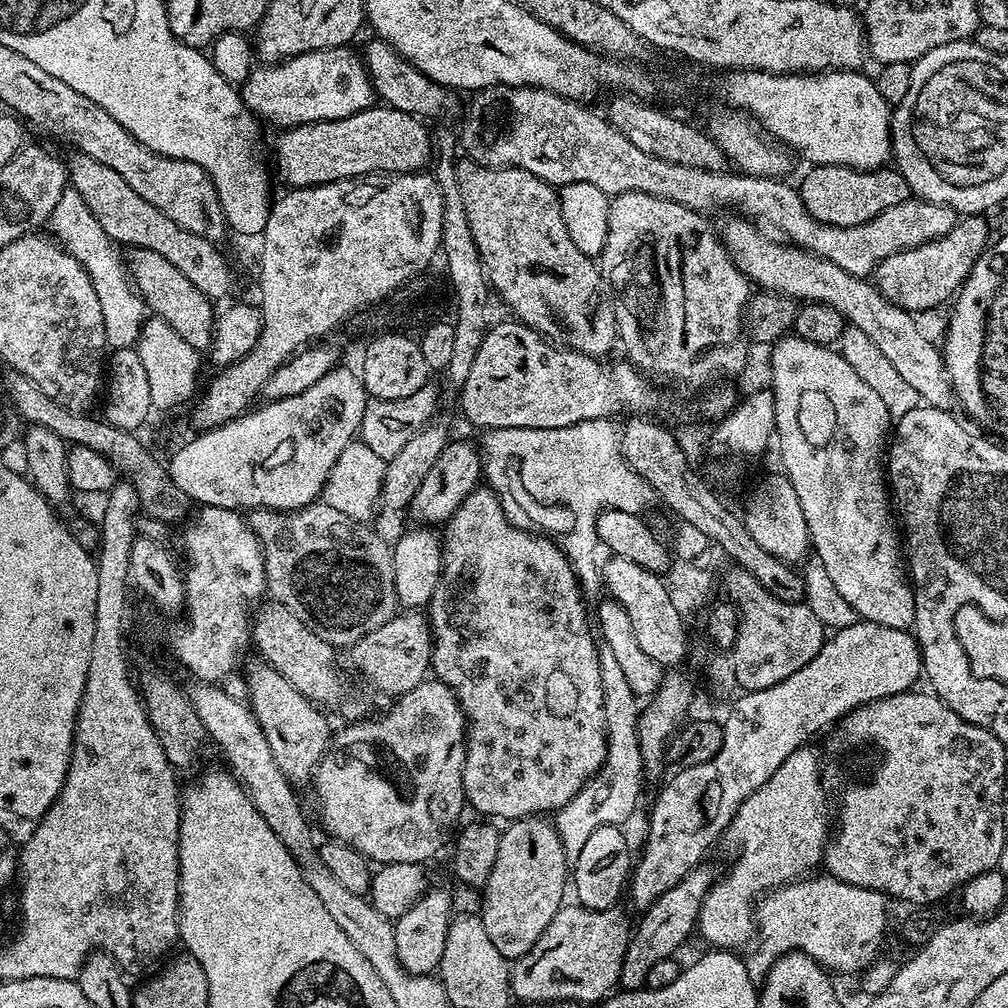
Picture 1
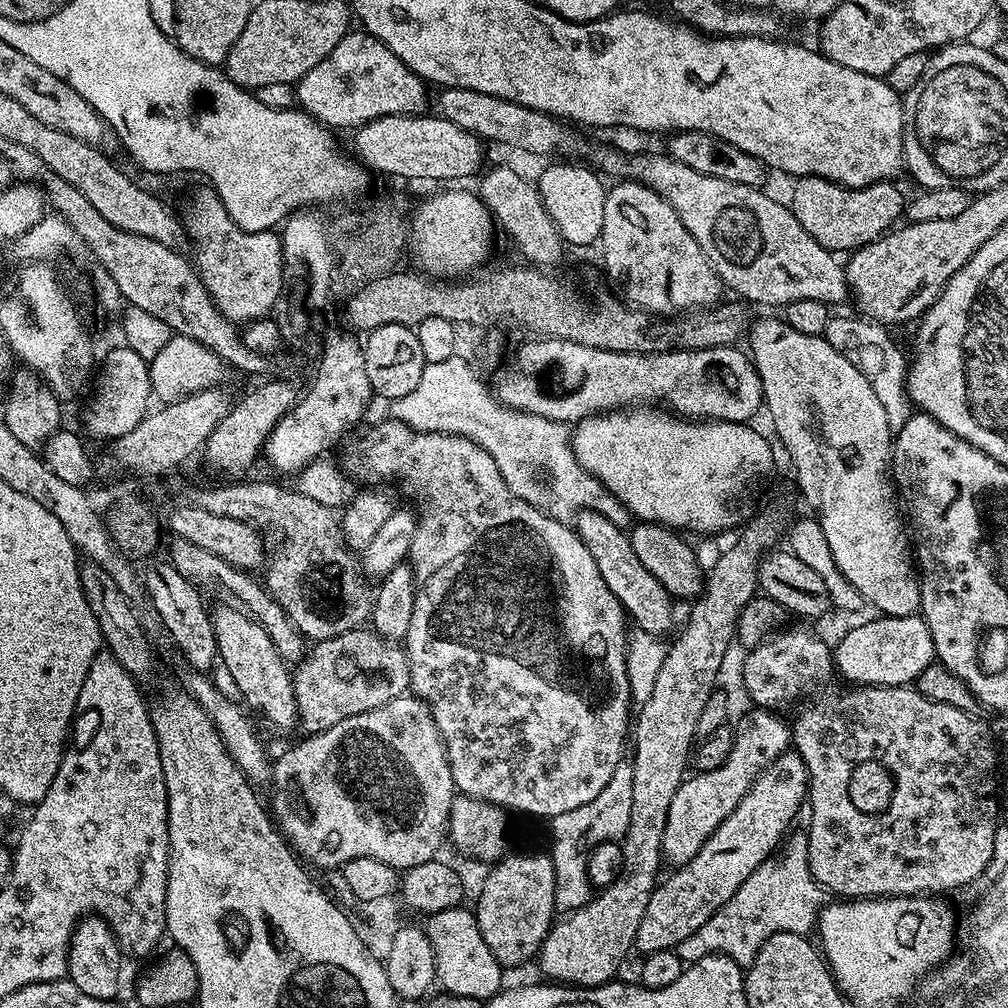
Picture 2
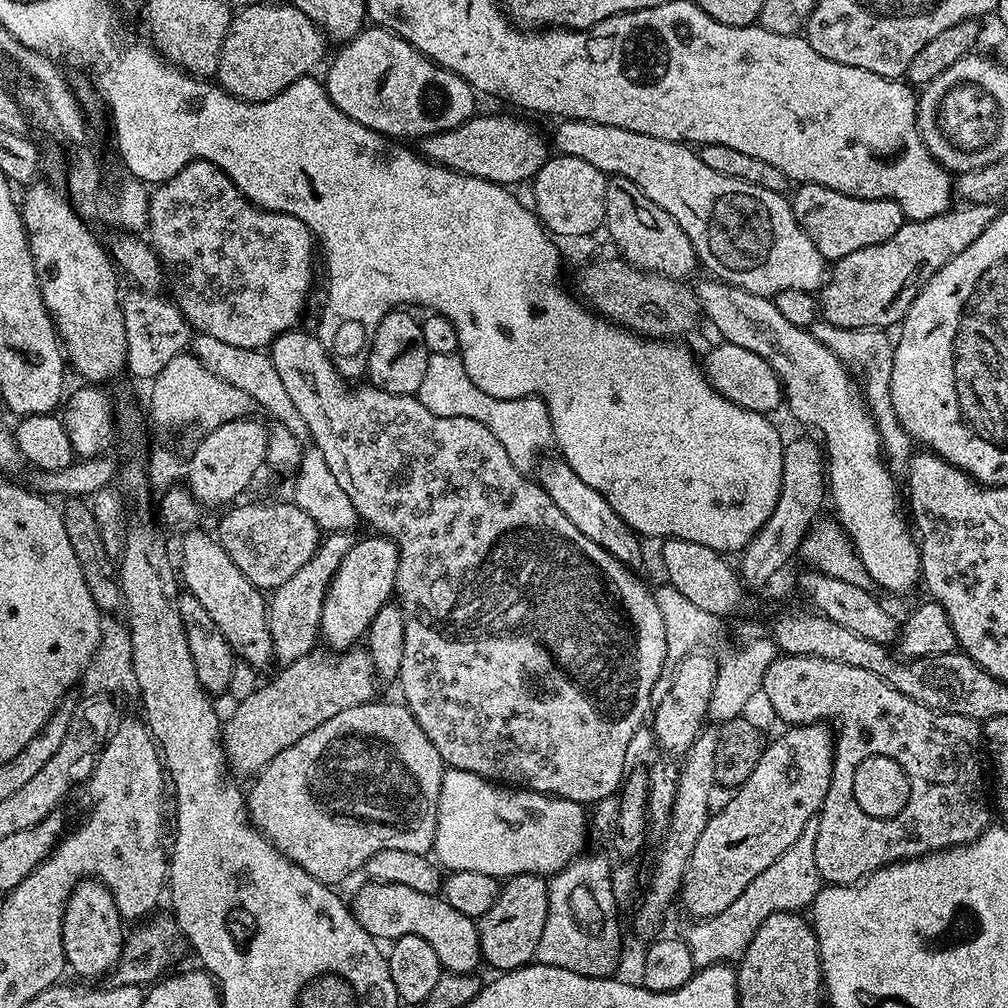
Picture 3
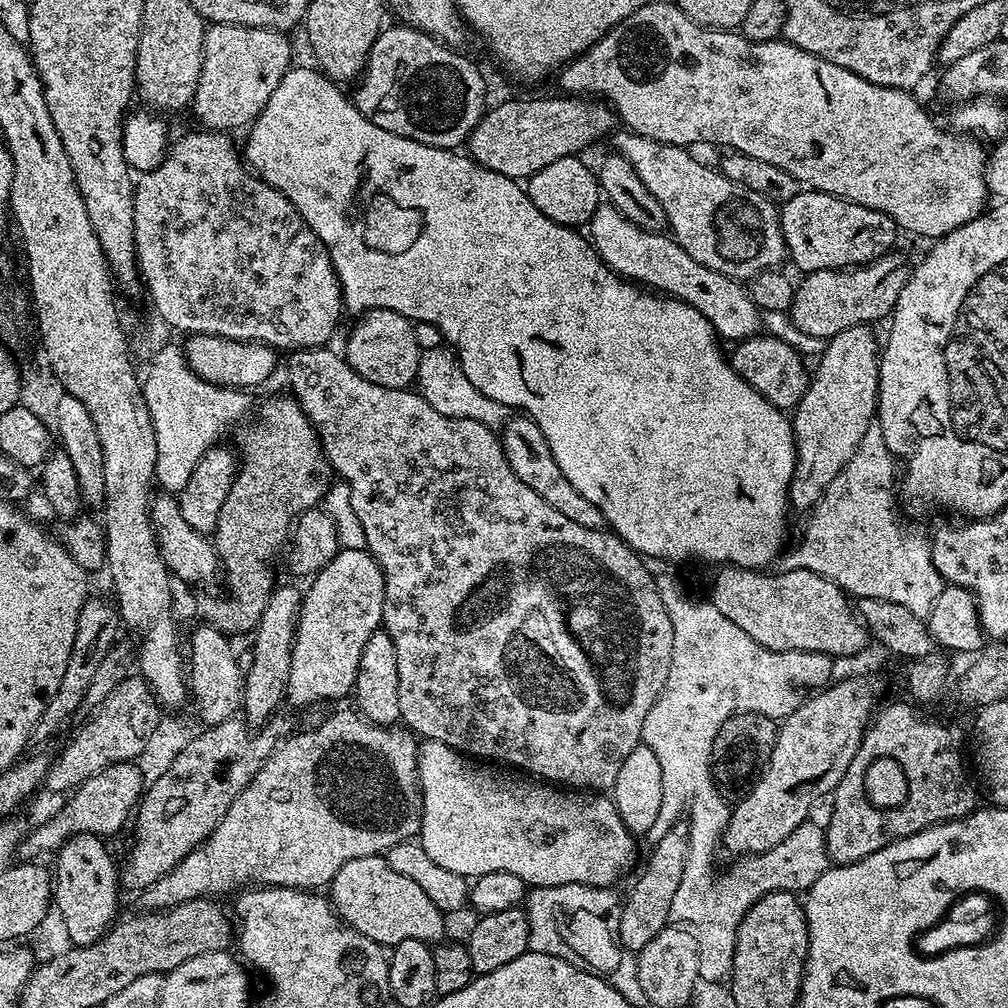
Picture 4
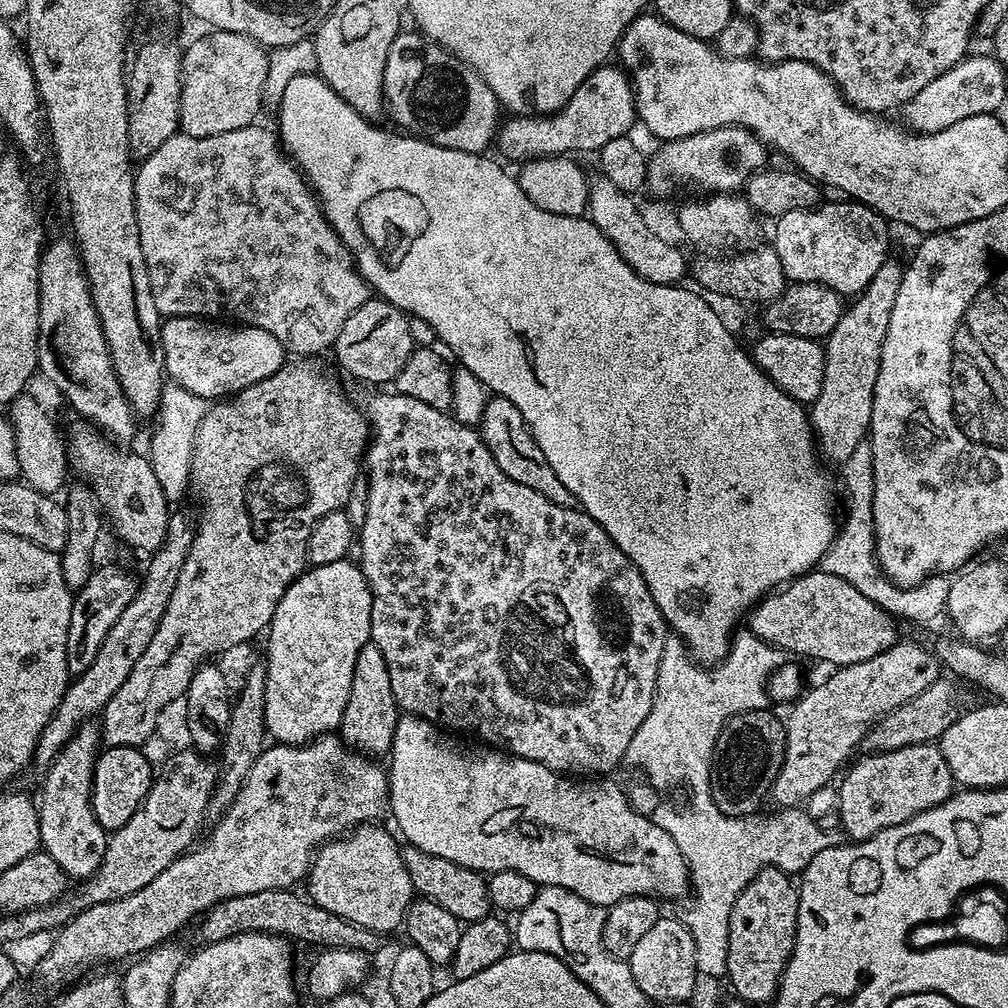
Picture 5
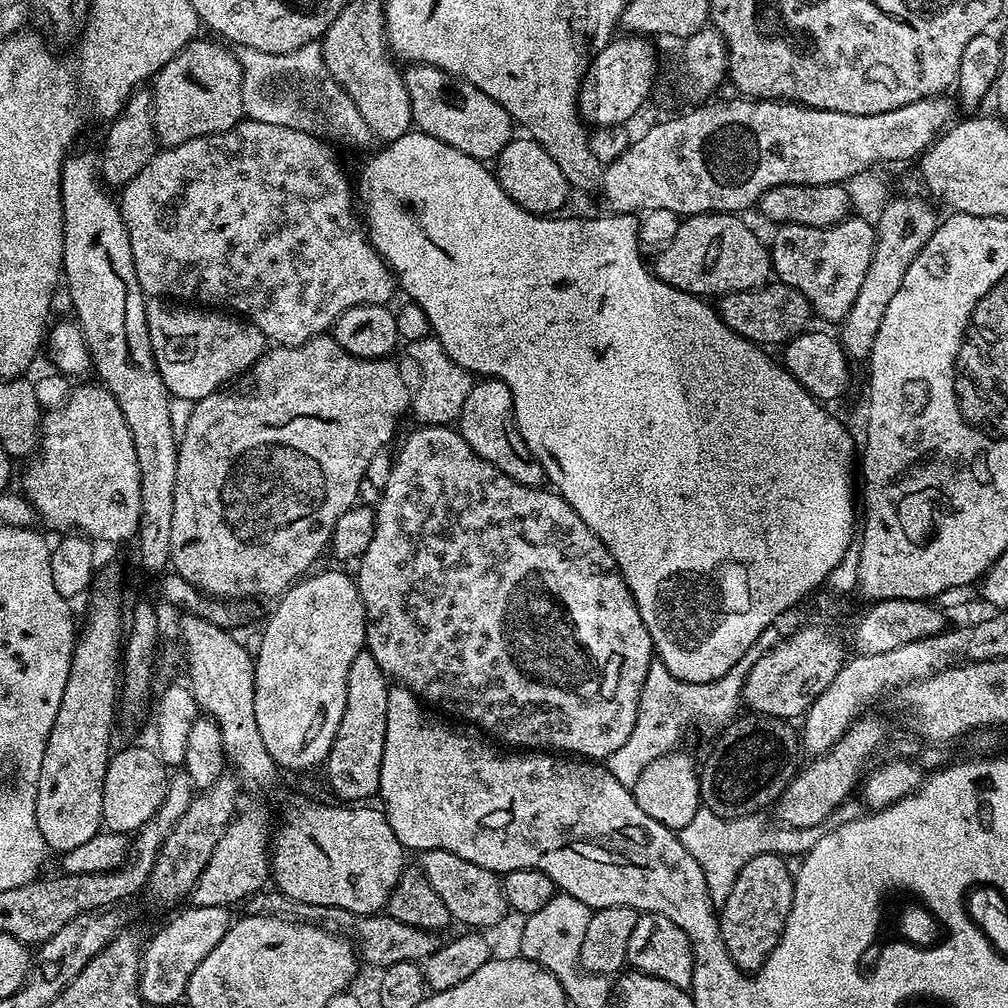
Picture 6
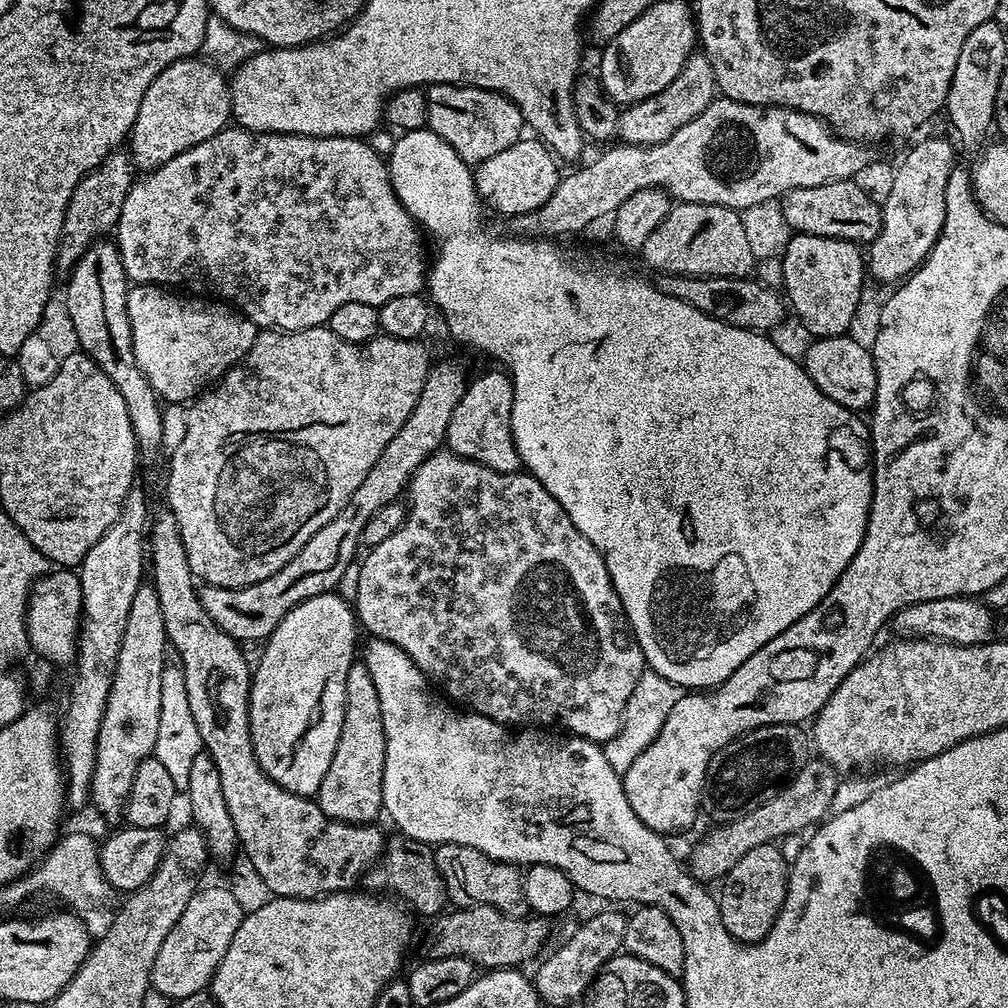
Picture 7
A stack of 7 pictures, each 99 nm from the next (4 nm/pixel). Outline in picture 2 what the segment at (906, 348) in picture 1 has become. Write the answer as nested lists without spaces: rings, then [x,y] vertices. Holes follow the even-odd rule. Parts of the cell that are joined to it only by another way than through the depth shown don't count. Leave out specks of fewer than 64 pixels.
[[[600,148],[596,152],[595,167],[605,177],[627,173],[638,184],[645,184],[650,190],[654,190],[678,214],[682,226],[690,230],[694,242],[702,246],[706,258],[714,266],[714,270],[720,275],[720,283],[725,289],[733,288],[737,297],[756,304],[777,304],[783,306],[801,300],[802,298],[814,298],[818,302],[829,306],[837,306],[845,299],[849,299],[848,278],[846,268],[838,261],[837,253],[826,250],[794,218],[791,207],[787,203],[779,204],[772,196],[767,196],[767,191],[742,186],[738,182],[726,182],[722,178],[714,178],[710,174],[698,174],[698,170],[690,170],[690,166],[684,166],[674,157],[667,154],[661,156],[632,156],[627,160],[620,156],[616,148]]]

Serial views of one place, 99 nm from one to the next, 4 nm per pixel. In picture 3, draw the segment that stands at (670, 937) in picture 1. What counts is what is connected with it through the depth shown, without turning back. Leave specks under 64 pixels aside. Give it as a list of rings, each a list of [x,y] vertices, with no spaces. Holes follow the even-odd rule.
[[[809,722],[789,727],[776,741],[769,743],[758,758],[758,766],[754,766],[750,778],[742,782],[740,787],[731,793],[732,796],[720,809],[711,813],[705,830],[694,845],[694,854],[690,854],[690,862],[686,866],[684,881],[680,886],[679,903],[684,903],[686,911],[696,920],[709,920],[711,916],[722,914],[750,882],[754,882],[794,842],[798,842],[798,834],[806,830],[806,822],[819,813],[826,798],[826,790],[830,790],[832,777],[832,759],[836,753],[833,729],[823,728],[820,724]]]

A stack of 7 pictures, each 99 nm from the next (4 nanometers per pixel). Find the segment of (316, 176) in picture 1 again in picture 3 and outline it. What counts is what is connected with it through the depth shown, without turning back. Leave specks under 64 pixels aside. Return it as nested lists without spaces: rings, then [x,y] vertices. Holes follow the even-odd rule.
[[[473,115],[471,120],[454,130],[423,137],[419,141],[419,151],[424,159],[440,164],[451,172],[461,172],[495,184],[516,186],[512,184],[520,184],[523,180],[524,183],[531,181],[550,155],[545,137],[543,140],[530,125],[523,124],[512,116],[480,115]]]

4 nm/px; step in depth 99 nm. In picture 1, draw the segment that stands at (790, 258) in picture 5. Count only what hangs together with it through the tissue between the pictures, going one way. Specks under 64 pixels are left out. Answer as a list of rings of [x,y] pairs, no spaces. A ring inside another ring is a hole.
[[[818,164],[807,169],[809,172],[798,183],[798,191],[806,210],[818,222],[830,226],[858,226],[870,222],[882,210],[898,206],[898,202],[910,199],[908,183],[899,170],[892,166],[875,168],[872,172],[859,172],[837,164]]]

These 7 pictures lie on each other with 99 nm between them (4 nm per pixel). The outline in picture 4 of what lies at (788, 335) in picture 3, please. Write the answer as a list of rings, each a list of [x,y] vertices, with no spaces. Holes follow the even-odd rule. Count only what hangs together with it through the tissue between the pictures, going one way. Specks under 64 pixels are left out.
[[[607,202],[596,207],[586,228],[592,247],[611,272],[669,298],[685,300],[706,318],[706,322],[710,322],[721,341],[739,342],[761,331],[762,313],[752,301],[751,291],[741,281],[718,270],[710,270],[710,266],[702,266],[702,262],[694,262],[694,258],[690,258],[690,254],[686,254],[686,250],[682,250],[682,246],[671,235],[639,228]]]

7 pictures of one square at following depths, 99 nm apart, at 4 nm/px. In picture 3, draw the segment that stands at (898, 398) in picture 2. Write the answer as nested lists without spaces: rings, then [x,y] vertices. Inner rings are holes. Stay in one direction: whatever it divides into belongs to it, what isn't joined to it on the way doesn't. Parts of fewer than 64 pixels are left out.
[[[823,318],[817,319],[810,329],[812,336],[832,350],[845,365],[857,368],[864,375],[862,392],[866,397],[868,411],[876,422],[880,435],[880,447],[884,450],[885,461],[893,473],[904,474],[914,455],[914,441],[894,414],[894,398],[890,398],[890,374],[894,371],[894,340],[887,331],[878,328],[843,328],[834,326]]]

